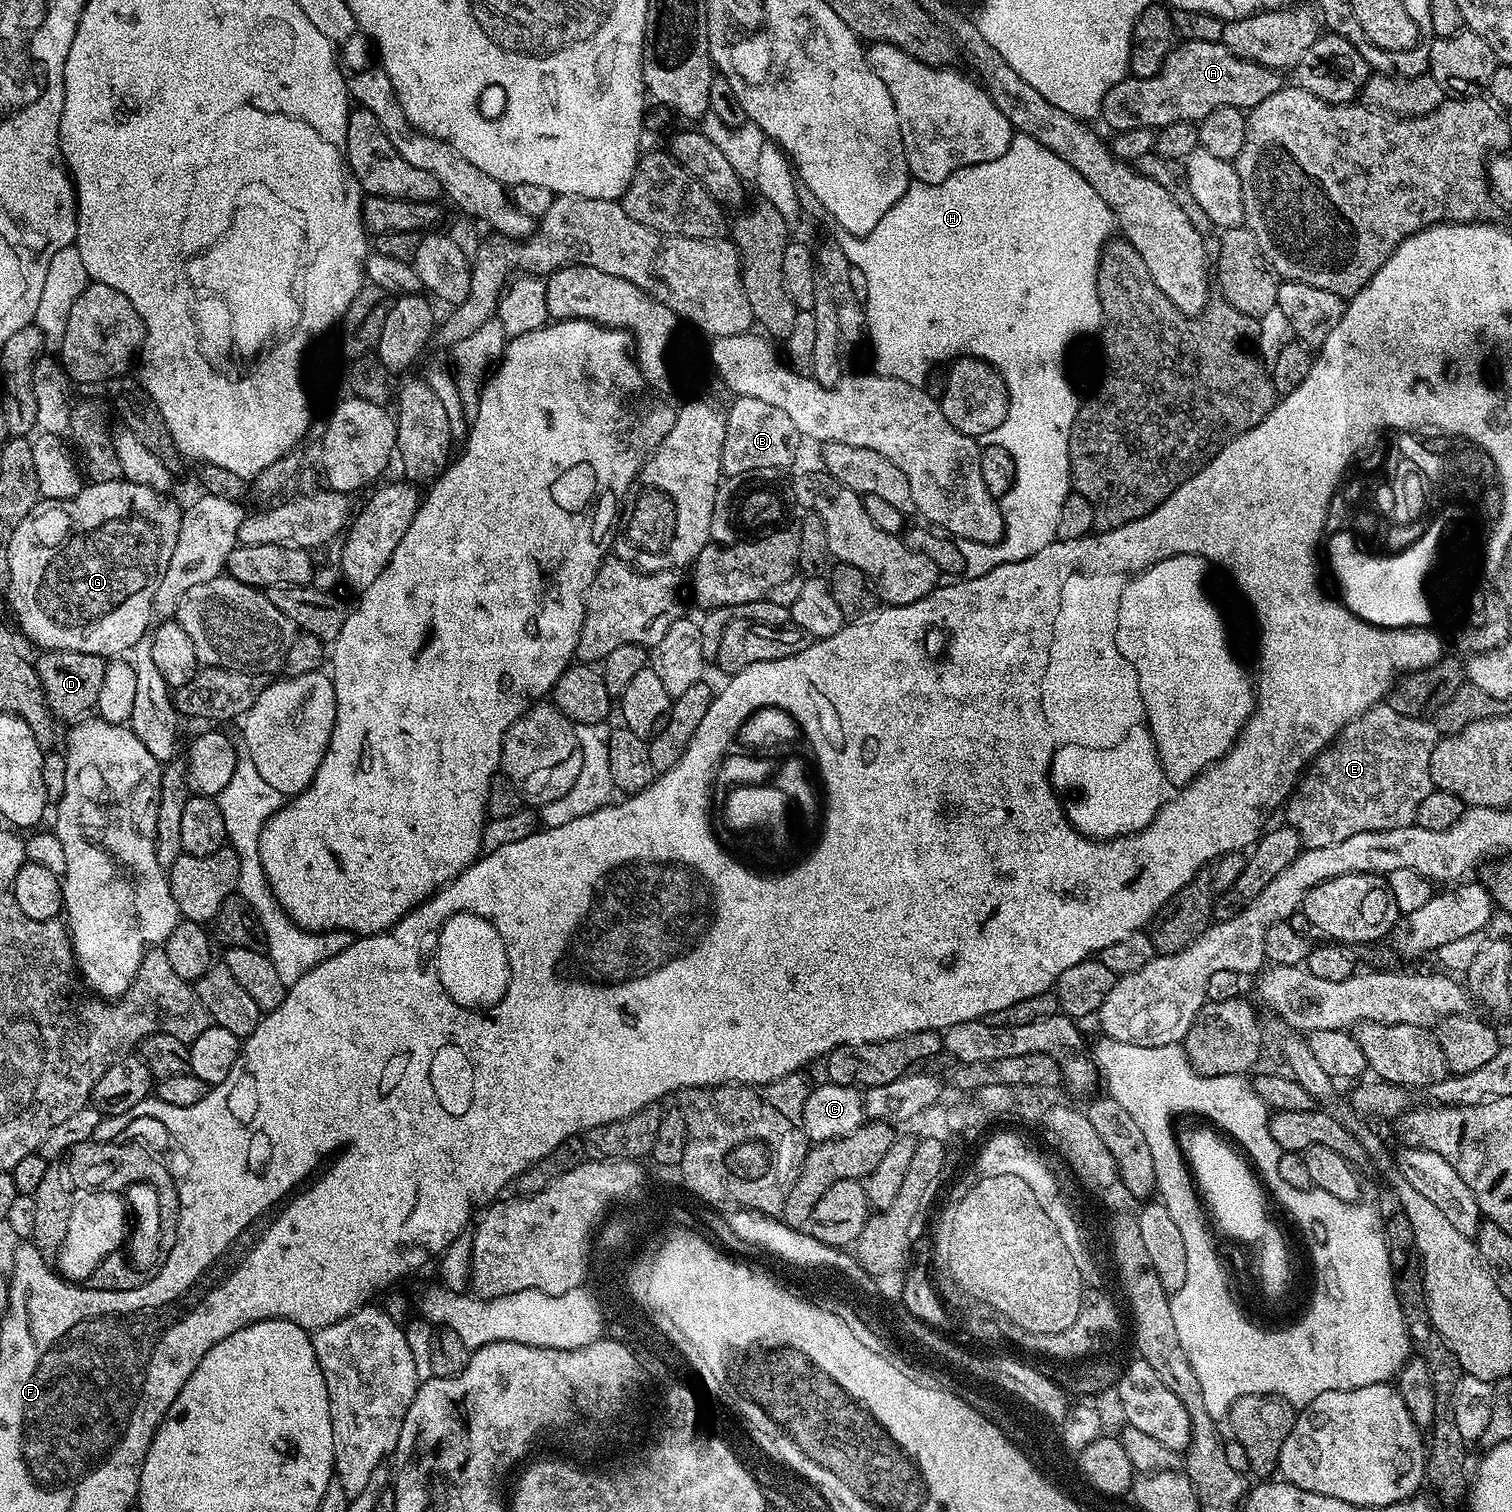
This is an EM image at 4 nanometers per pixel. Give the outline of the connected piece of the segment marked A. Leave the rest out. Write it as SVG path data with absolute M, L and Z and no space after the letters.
M1185 40L1173 47L1156 76L1140 80L1134 75L1129 75L1125 80L1114 85L1102 102L1099 119L1105 120L1112 127L1113 133L1118 133L1135 128L1159 130L1171 124L1199 122L1203 116L1210 114L1210 110L1218 110L1218 106L1251 110L1254 106L1258 106L1258 102L1270 98L1270 94L1274 94L1282 87L1280 76L1281 73L1275 68L1267 68L1238 58L1222 43Z

